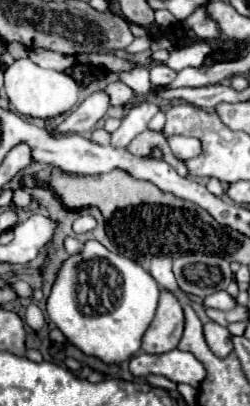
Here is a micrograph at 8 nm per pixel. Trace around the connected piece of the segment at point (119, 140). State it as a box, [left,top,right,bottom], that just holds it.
[111,101,159,147]

